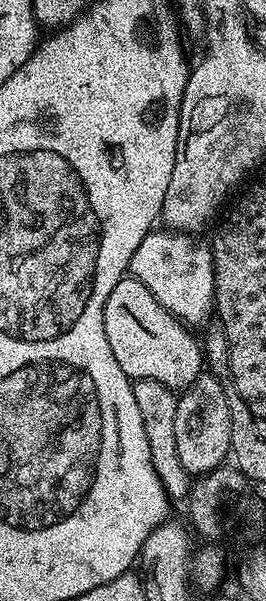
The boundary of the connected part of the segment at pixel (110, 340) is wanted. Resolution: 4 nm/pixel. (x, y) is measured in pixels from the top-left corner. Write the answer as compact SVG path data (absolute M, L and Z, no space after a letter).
M126 277L111 289L103 313L103 325L107 333L107 345L119 361L119 369L130 381L150 379L163 381L163 385L184 389L192 385L203 373L203 347L192 330L176 319L137 279Z

